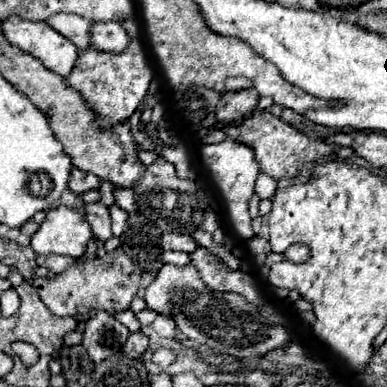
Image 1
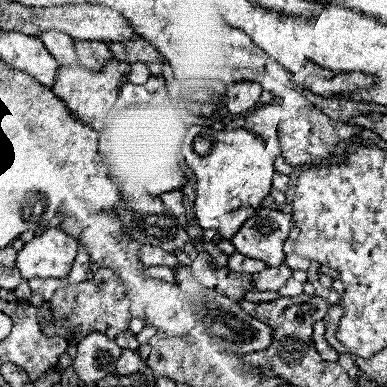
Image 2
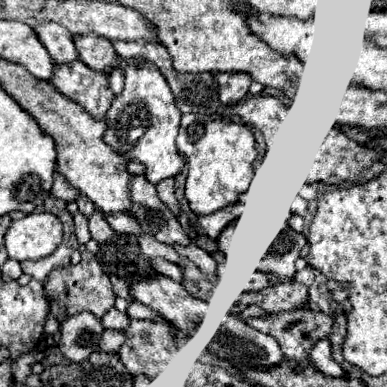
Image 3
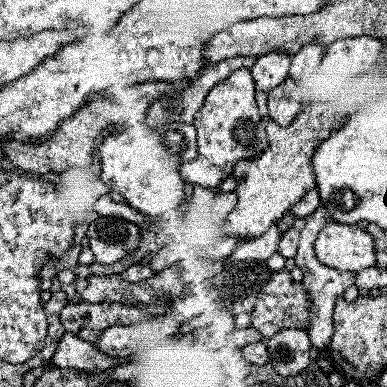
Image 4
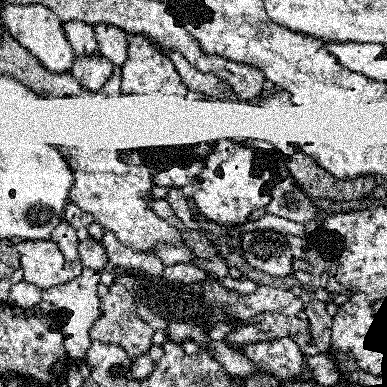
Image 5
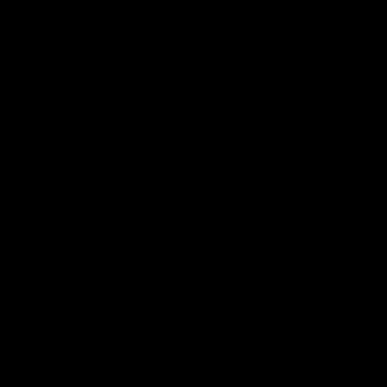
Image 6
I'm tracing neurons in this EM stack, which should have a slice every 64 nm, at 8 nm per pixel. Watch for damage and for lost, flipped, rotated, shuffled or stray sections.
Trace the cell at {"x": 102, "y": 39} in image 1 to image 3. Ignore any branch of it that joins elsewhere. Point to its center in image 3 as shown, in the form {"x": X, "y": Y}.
{"x": 98, "y": 53}

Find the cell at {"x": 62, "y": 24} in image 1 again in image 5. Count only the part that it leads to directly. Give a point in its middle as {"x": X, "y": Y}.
{"x": 82, "y": 38}

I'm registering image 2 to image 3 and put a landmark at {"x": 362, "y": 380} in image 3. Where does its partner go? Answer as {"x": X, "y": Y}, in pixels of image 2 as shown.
{"x": 354, "y": 361}

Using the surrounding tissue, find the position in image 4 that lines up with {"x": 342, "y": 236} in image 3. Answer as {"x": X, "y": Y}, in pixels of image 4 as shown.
{"x": 50, "y": 227}

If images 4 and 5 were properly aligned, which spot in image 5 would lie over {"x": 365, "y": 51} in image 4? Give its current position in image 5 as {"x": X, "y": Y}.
{"x": 14, "y": 16}

